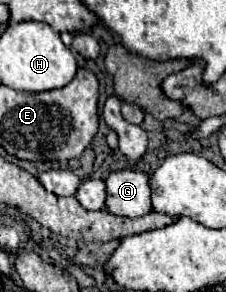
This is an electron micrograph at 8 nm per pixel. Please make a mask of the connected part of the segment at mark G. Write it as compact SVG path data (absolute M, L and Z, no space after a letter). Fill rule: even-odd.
M132 169L110 173L106 179L104 211L120 217L140 217L150 213L148 175Z

